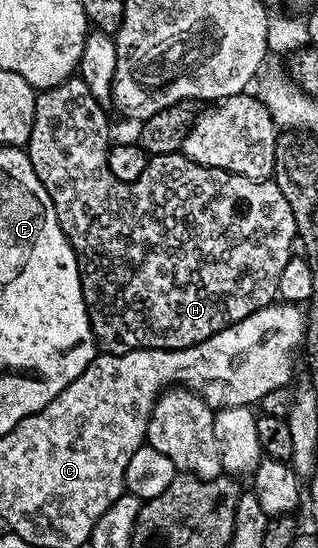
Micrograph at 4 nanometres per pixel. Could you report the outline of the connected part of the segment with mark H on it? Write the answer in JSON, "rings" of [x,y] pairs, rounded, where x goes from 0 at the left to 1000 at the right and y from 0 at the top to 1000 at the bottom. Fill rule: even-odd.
{"rings":[[[252,139],[214,142],[204,150],[135,164],[116,172],[110,212],[97,248],[85,261],[85,279],[97,292],[97,307],[110,307],[110,321],[148,343],[148,358],[173,372],[173,387],[186,409],[198,416],[208,438],[242,464],[242,487],[255,498],[255,538],[267,549],[267,566],[280,573],[280,597],[292,600],[302,630],[333,646],[396,646],[415,639],[572,639],[591,631],[651,620],[667,609],[701,599],[789,577],[833,558],[862,557],[874,542],[877,504],[890,504],[890,482],[925,462],[921,434],[937,432],[928,394],[915,387],[915,372],[903,372],[903,358],[877,350],[868,330],[811,328],[730,318],[689,307],[629,303],[604,296],[579,279],[560,277],[528,286],[472,286],[450,321],[421,332],[377,332],[349,321],[343,305],[343,223],[318,203],[321,188],[286,175],[286,161]]]}

